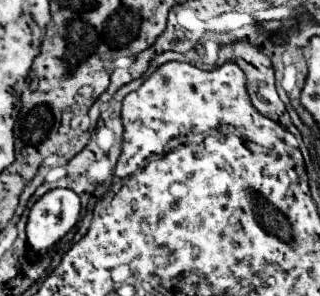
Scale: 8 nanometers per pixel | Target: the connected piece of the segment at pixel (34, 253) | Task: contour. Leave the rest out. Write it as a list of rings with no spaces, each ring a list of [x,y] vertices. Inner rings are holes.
[[[55,188],[43,194],[31,208],[27,220],[27,260],[29,264],[37,264],[39,256],[53,248],[79,220],[81,214],[81,200],[69,188]]]

